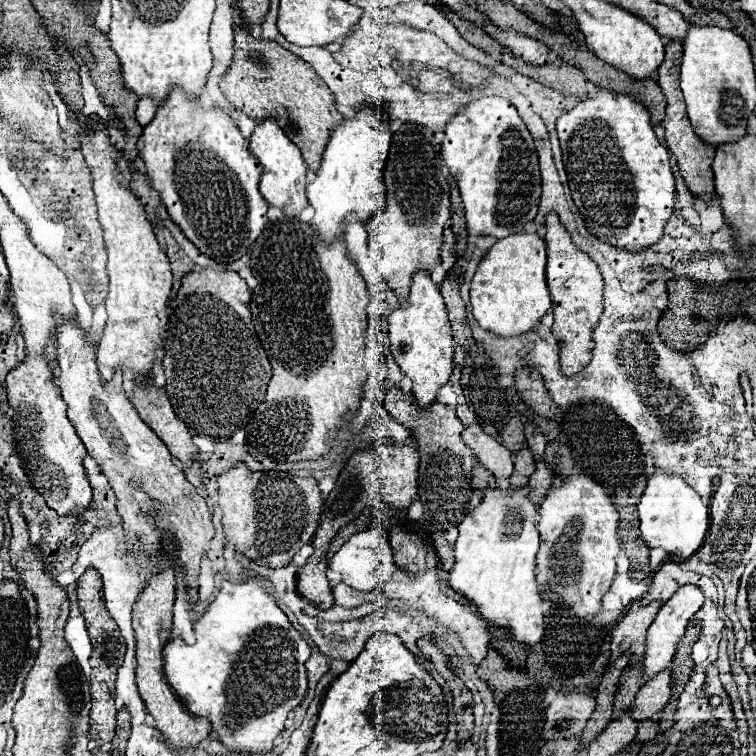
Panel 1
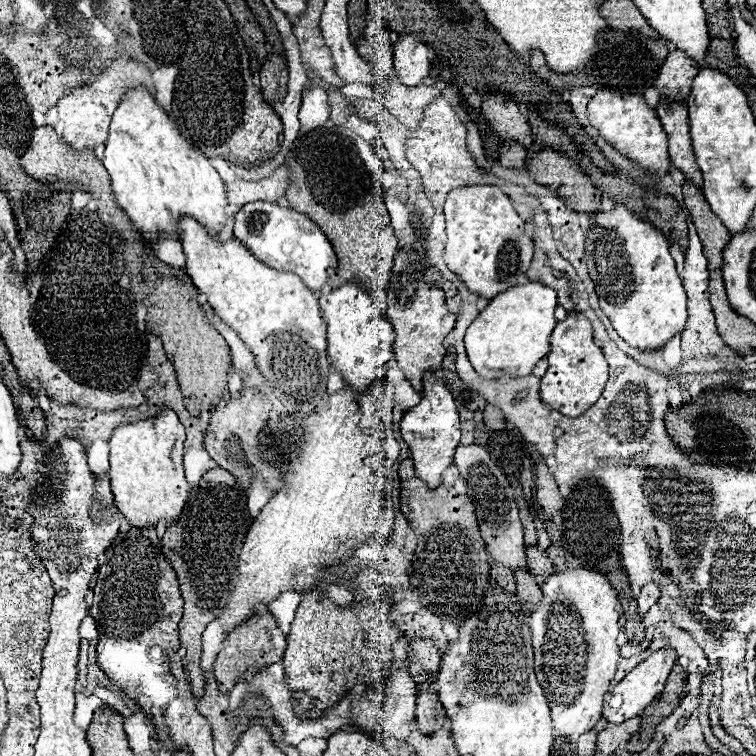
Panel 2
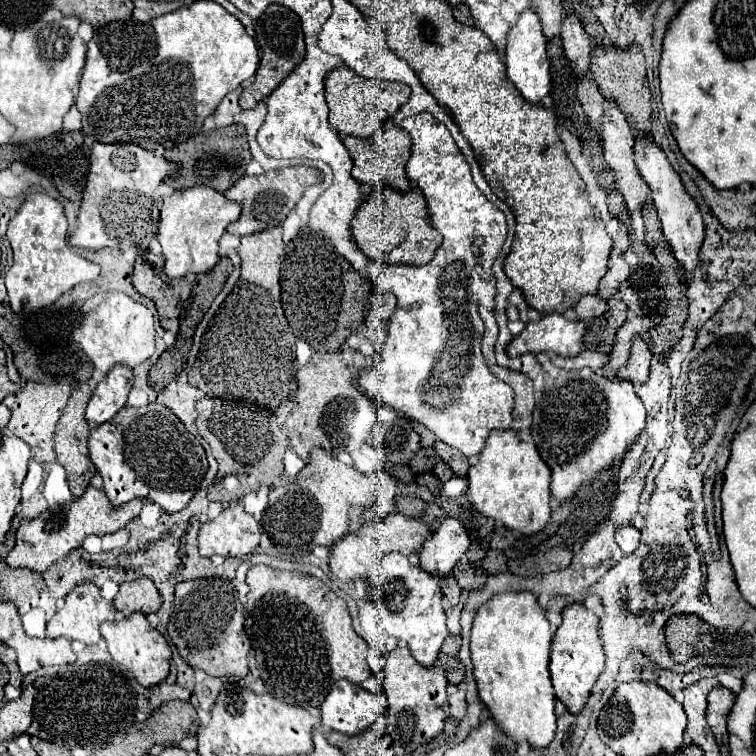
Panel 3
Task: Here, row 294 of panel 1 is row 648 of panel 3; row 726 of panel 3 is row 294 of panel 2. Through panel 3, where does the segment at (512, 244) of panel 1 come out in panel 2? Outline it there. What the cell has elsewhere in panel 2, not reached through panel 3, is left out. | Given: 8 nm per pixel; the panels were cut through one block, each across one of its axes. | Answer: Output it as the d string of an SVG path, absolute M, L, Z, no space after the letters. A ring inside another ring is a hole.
M540 282L518 284L492 298L492 302L468 326L464 336L466 352L474 370L482 378L490 378L492 372L506 374L508 378L532 374L534 366L550 352L550 336L556 328L554 308L556 292Z

